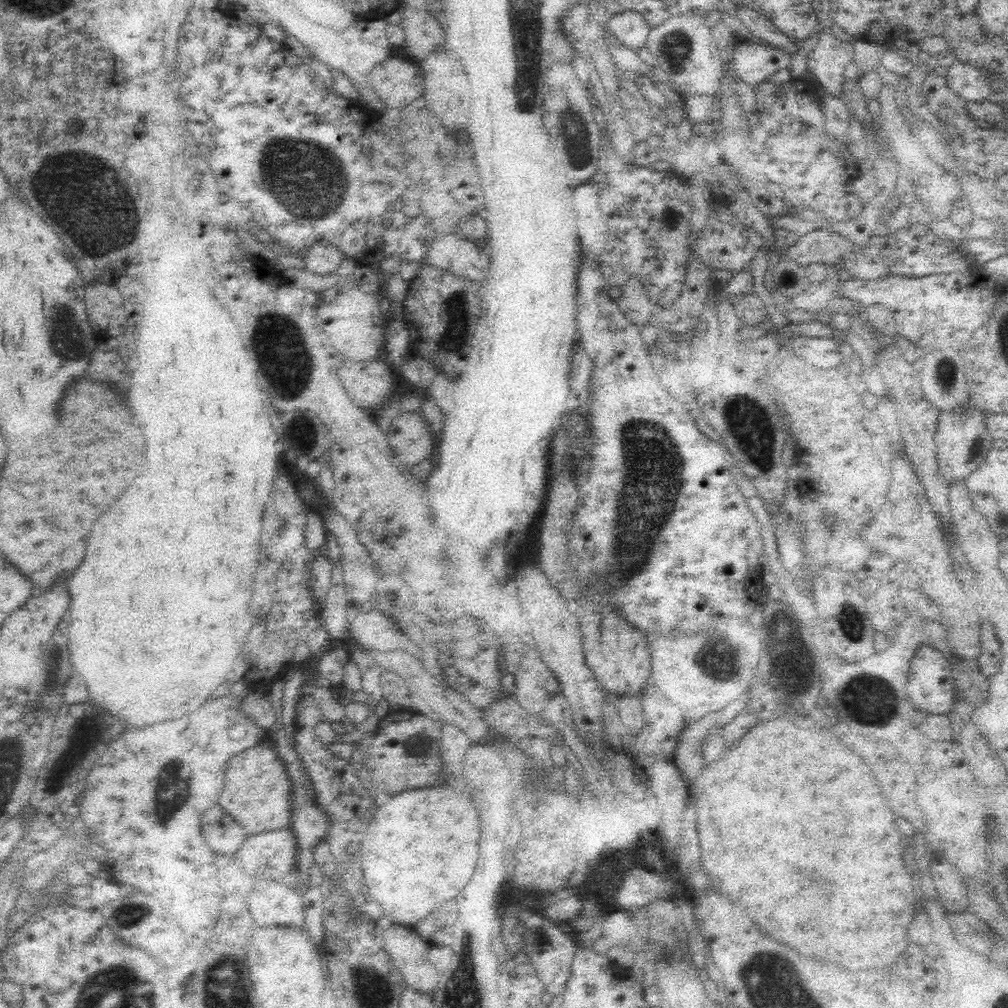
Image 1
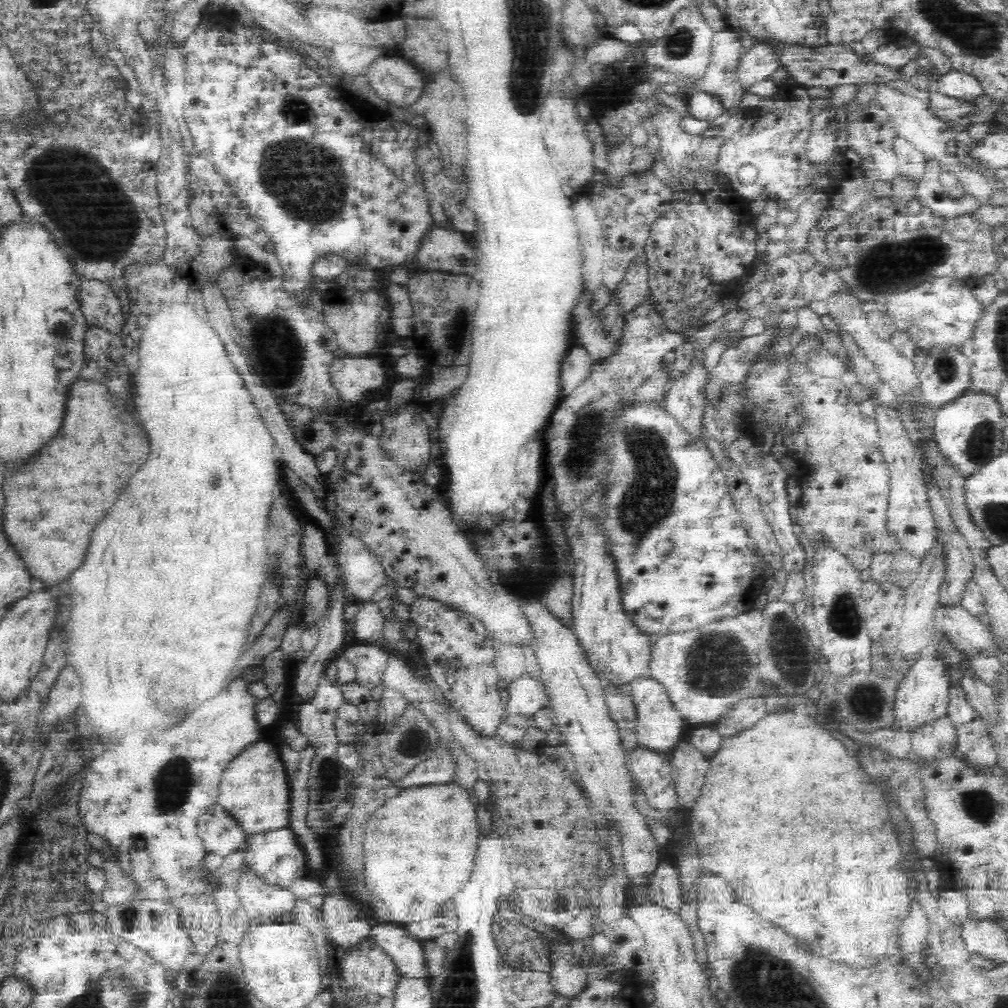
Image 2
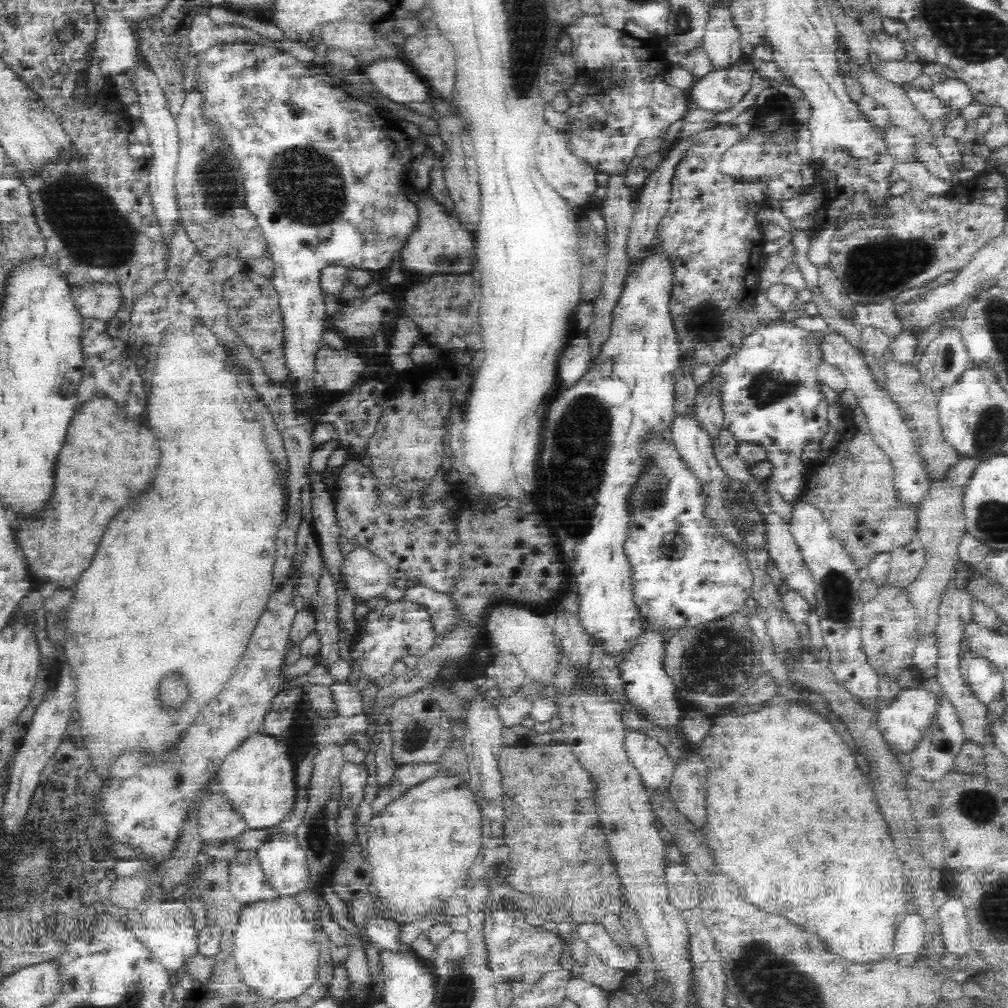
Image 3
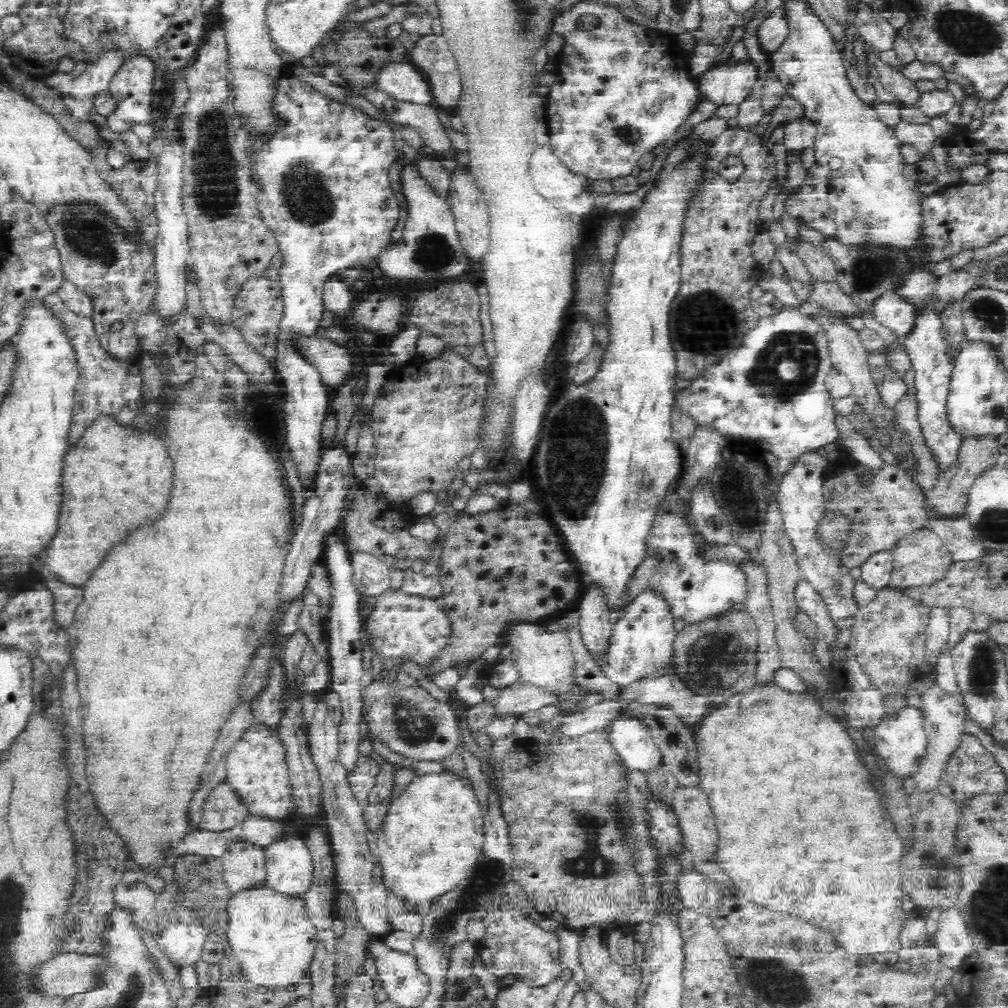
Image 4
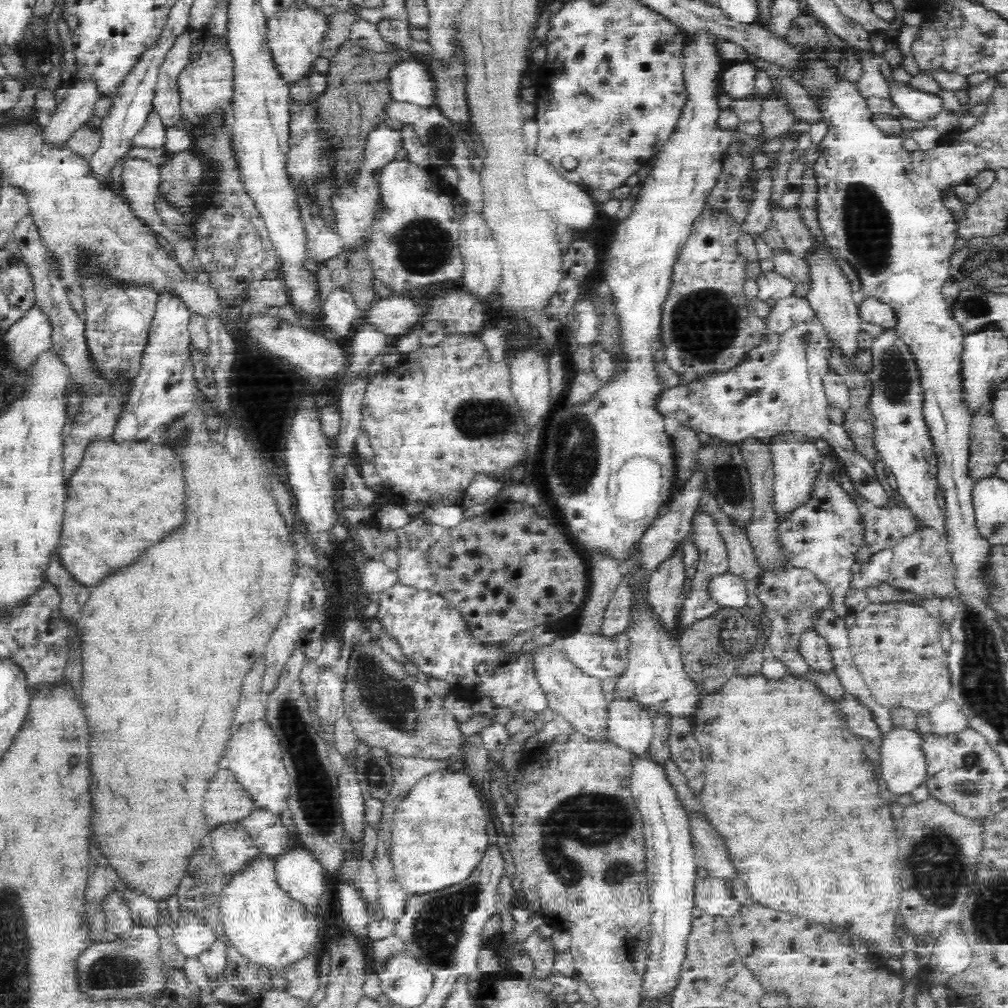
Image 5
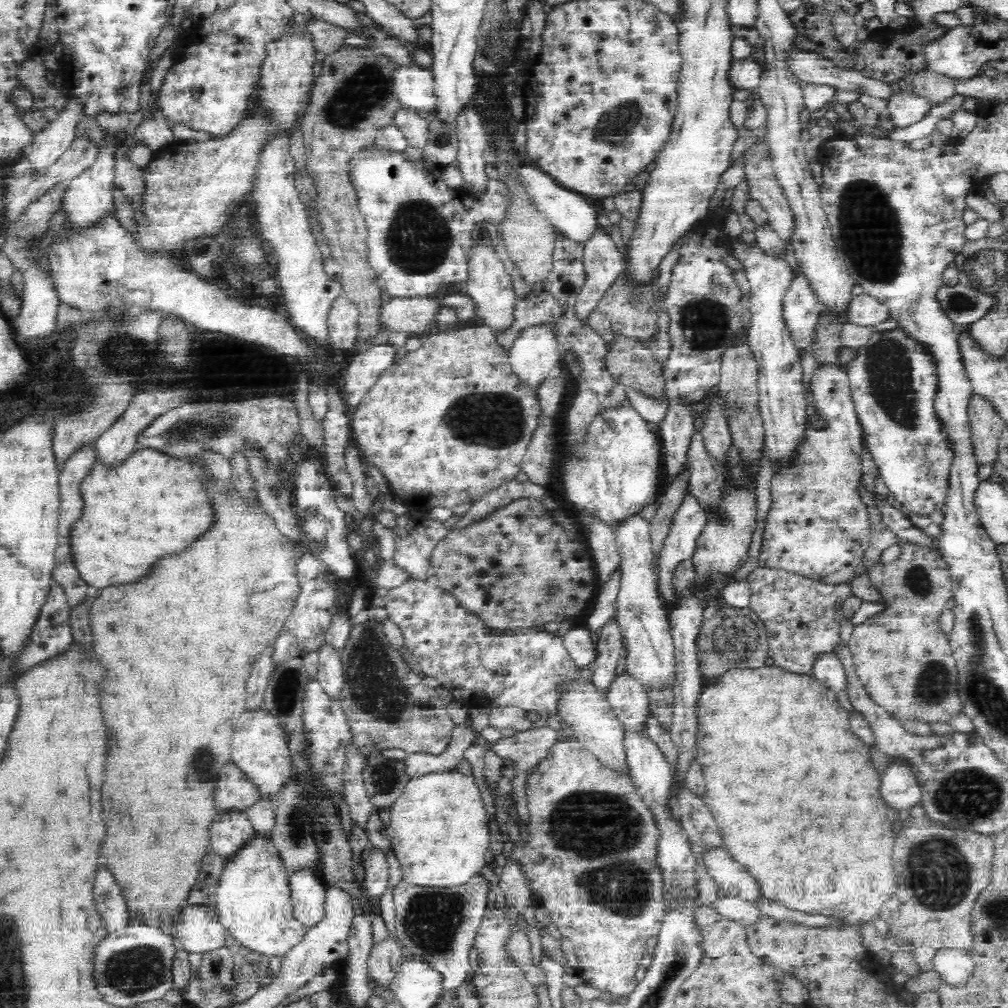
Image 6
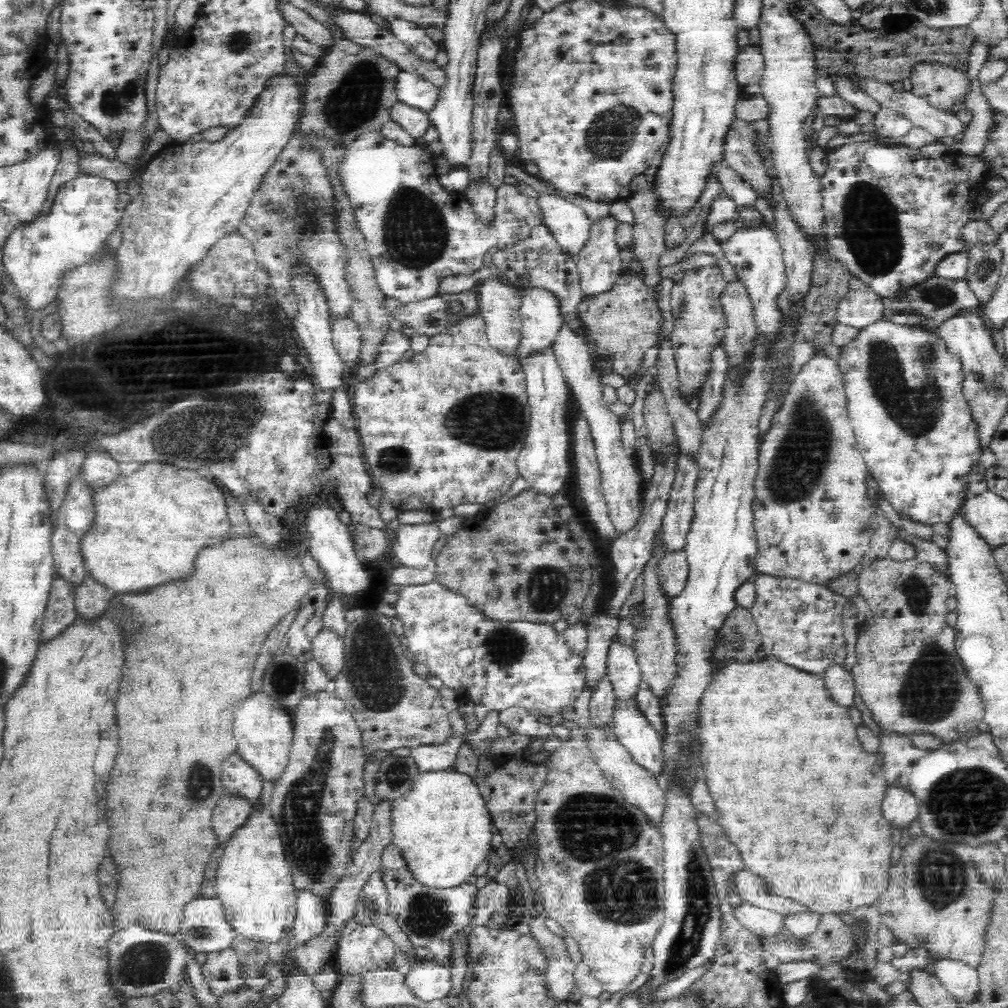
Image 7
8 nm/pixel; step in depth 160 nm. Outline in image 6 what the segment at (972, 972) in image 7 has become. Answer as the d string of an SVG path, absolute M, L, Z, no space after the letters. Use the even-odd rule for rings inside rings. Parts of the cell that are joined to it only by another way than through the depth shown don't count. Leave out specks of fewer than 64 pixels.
M943 948L935 952L933 969L940 974L942 982L952 985L965 983L973 968L973 958L968 949Z

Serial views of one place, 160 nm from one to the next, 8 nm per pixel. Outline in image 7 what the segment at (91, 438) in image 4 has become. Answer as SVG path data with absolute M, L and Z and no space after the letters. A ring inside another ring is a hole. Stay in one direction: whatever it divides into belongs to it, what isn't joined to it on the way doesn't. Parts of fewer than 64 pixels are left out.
M162 461L143 462L142 466L135 472L132 472L132 474L128 474L128 476L118 475L114 482L100 488L91 489L94 520L92 520L92 525L88 528L88 532L80 540L80 552L87 575L90 576L92 581L96 581L100 587L110 589L116 592L116 594L140 592L152 587L148 586L148 584L158 584L158 580L178 580L180 576L184 576L184 574L190 572L192 562L194 562L194 558L196 558L196 554L198 554L198 550L202 546L210 546L210 544L218 542L220 538L224 538L226 534L230 534L232 523L226 518L228 513L226 513L226 506L224 506L225 500L222 494L216 481L212 480L212 482L208 482L208 480L204 480L195 470L178 468L174 464L163 463Z

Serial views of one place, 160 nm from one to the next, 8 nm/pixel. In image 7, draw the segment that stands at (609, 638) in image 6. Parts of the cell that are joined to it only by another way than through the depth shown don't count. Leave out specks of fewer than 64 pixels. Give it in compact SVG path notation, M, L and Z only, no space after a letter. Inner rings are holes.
M604 672L591 689L591 701L589 702L591 723L598 725L598 727L609 727L613 722L617 698L613 693L613 686L608 678L608 673Z

